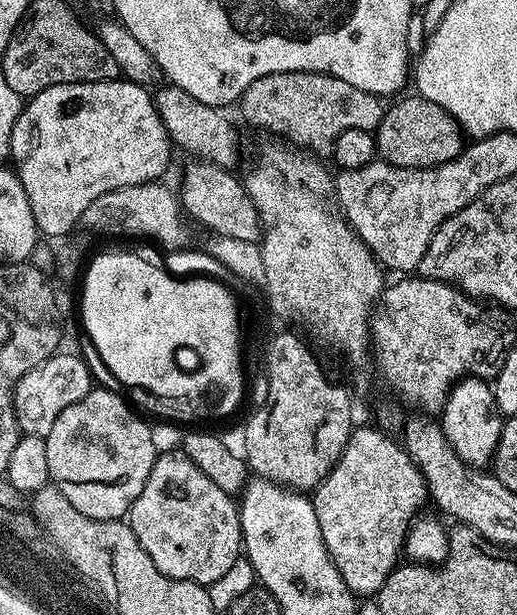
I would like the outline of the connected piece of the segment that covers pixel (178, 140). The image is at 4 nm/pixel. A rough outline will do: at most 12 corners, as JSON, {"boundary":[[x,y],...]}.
{"boundary":[[164,84],[156,111],[177,147],[235,167],[240,138],[227,118]]}

